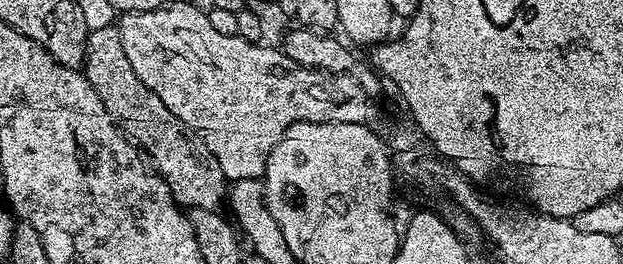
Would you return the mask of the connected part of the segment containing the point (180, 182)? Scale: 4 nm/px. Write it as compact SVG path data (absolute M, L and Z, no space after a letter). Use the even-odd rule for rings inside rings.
M112 24L88 33L87 58L83 61L82 73L87 75L93 92L97 92L97 96L101 96L101 104L105 104L105 108L116 126L145 151L146 157L153 163L154 169L159 171L165 184L169 184L171 194L180 207L191 210L219 210L222 207L222 202L224 205L229 194L229 180L221 172L221 164L217 164L213 152L209 152L206 144L199 141L180 118L173 116L173 112L169 112L169 108L165 108L161 96L157 96L157 92L153 92L148 86L141 84L137 72L133 72L133 68L129 64L129 56L125 56L125 47L121 45L118 25Z

